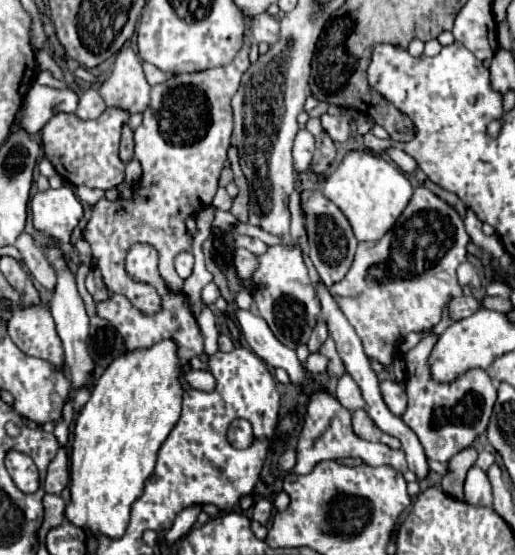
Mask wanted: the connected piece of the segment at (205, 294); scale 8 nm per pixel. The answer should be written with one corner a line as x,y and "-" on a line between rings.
213,281
204,286
204,290
202,290
202,302
204,302
206,306
214,304
214,300
216,300
218,296
220,296
220,292
218,292
218,286
216,286

